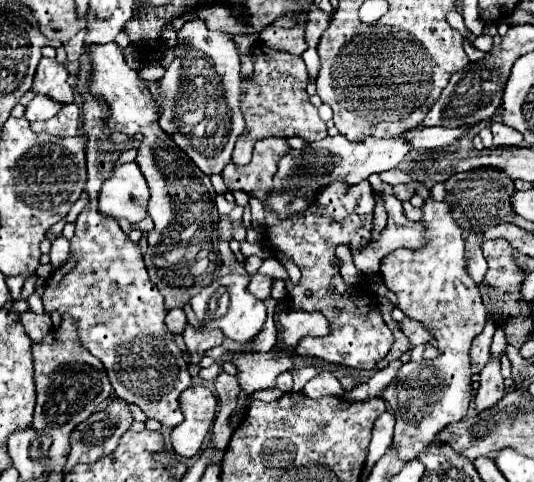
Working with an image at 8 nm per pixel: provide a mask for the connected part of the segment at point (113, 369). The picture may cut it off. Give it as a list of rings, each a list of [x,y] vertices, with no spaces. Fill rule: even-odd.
[[[82,61],[78,67],[76,89],[84,103],[82,135],[88,139],[86,193],[90,201],[78,215],[76,235],[70,241],[70,259],[48,277],[42,301],[46,313],[70,313],[78,321],[82,345],[104,363],[118,397],[138,405],[150,419],[174,429],[184,419],[178,397],[190,387],[190,373],[174,335],[170,335],[164,325],[164,317],[168,313],[164,307],[164,297],[152,285],[146,273],[140,247],[130,241],[116,219],[104,217],[98,209],[100,185],[112,175],[122,151],[110,141],[112,129],[108,129],[104,121],[104,117],[108,117],[108,105],[104,105],[104,101],[100,101],[100,97],[88,89],[90,75],[92,69],[88,69],[88,61]]]

